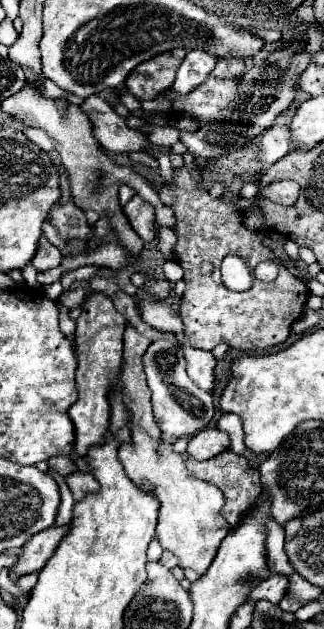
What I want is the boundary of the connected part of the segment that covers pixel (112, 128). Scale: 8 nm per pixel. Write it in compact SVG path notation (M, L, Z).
M98 96L86 98L82 110L88 114L98 142L108 152L148 152L150 148L162 154L172 152L168 146L152 146L142 130L130 128L126 120L118 116L114 108Z

